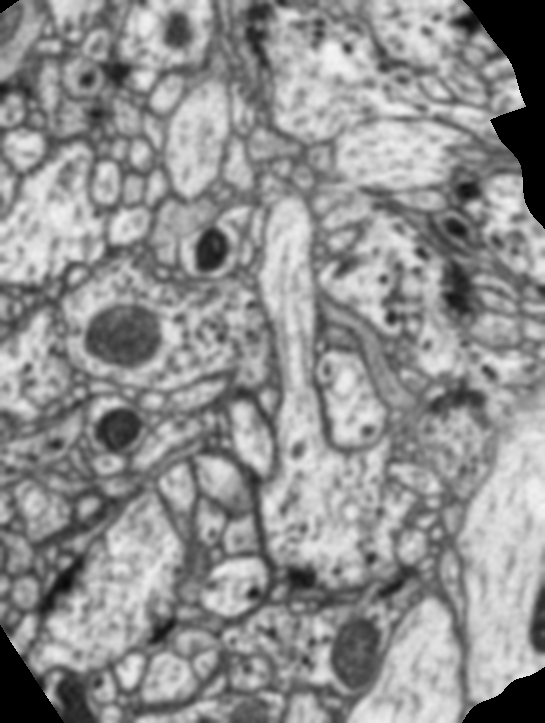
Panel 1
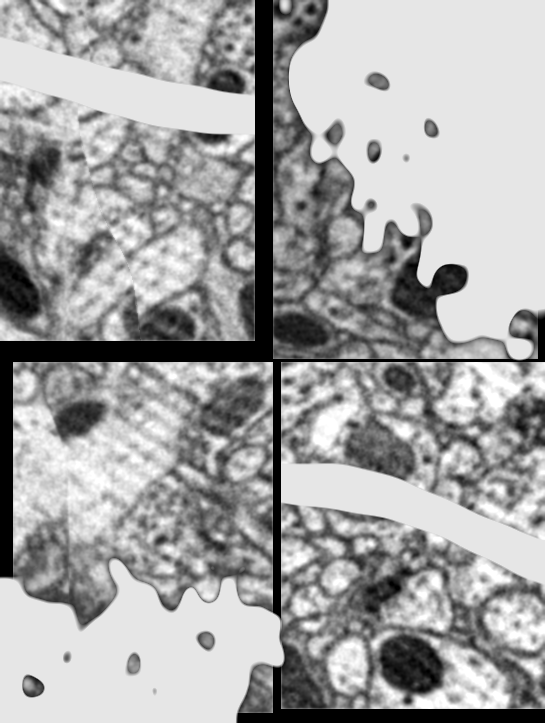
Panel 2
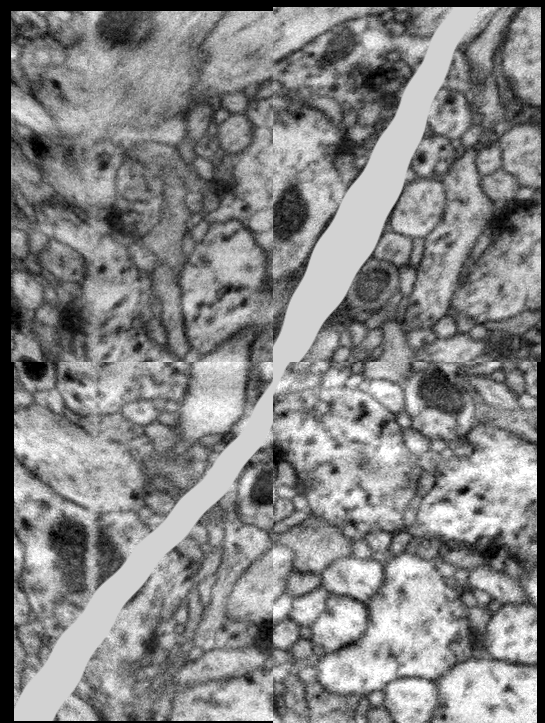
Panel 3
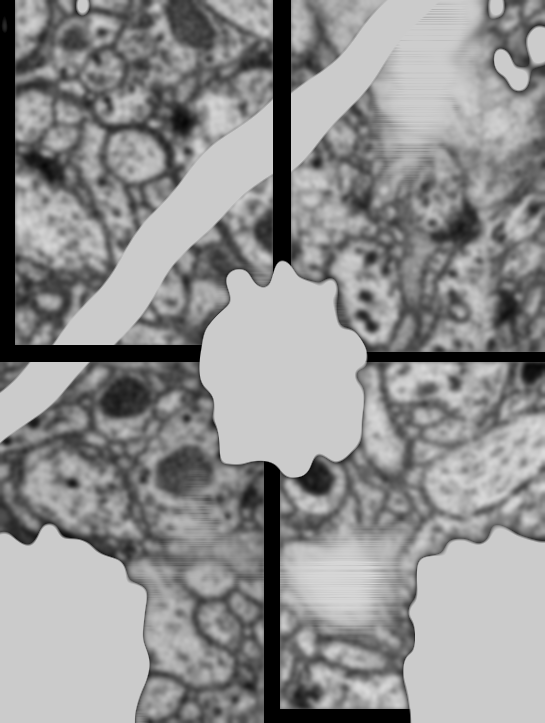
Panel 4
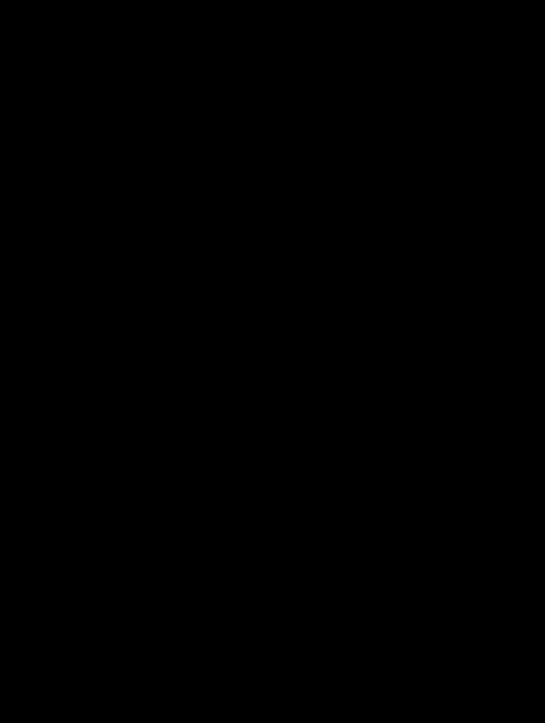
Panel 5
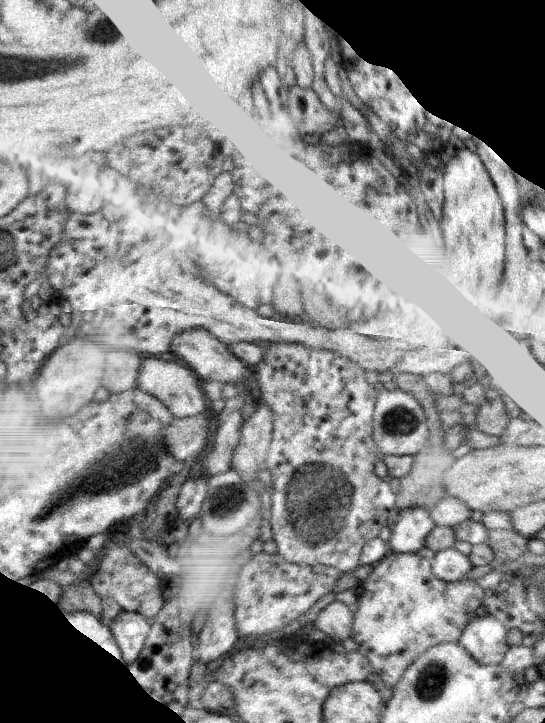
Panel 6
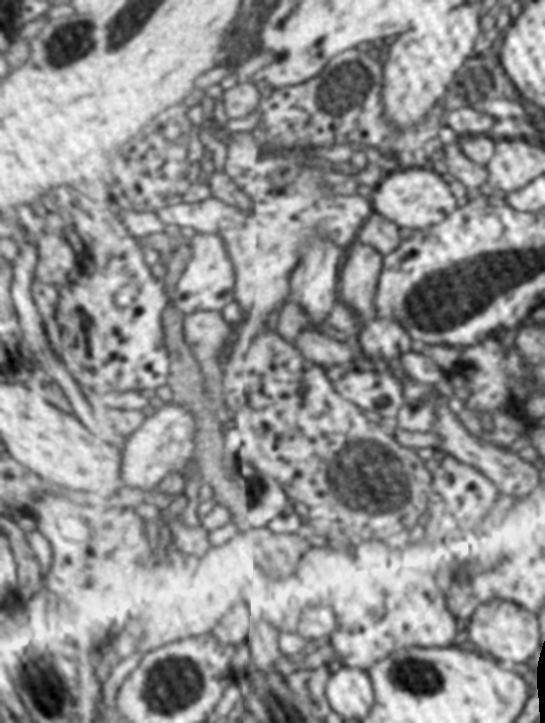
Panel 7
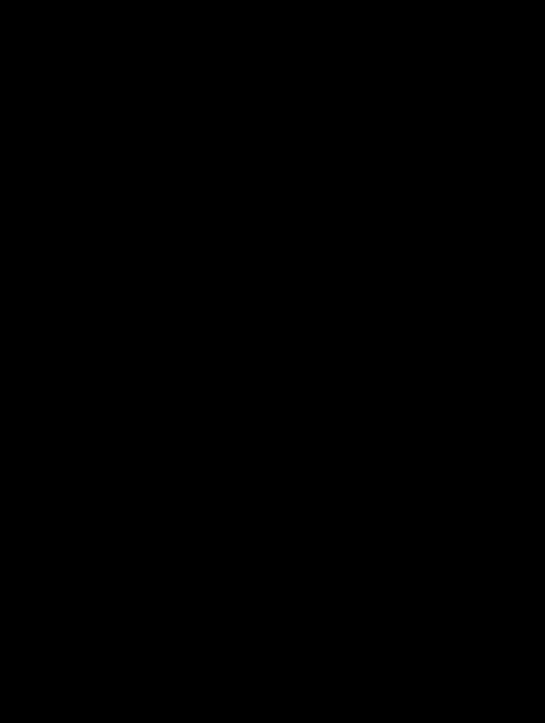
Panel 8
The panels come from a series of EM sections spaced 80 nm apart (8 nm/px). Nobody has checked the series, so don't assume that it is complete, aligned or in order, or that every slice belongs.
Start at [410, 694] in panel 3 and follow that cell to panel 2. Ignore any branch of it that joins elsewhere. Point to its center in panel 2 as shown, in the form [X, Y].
[347, 668]

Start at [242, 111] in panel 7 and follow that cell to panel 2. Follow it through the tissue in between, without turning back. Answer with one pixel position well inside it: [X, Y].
[245, 463]

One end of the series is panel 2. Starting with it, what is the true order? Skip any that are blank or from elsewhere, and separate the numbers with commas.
2, 7, 6, 1, 4, 3

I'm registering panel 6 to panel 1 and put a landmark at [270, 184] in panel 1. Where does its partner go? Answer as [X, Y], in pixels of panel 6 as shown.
[455, 405]

